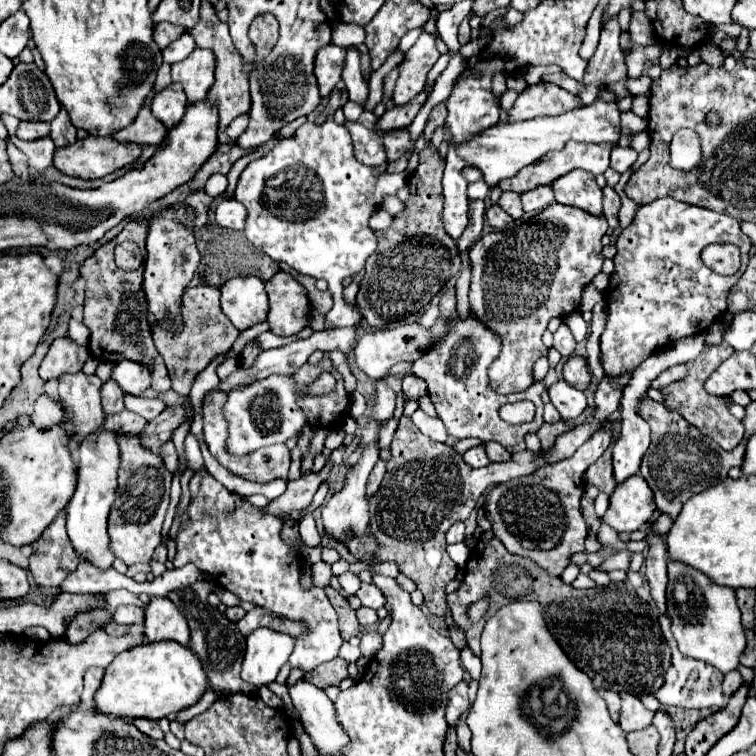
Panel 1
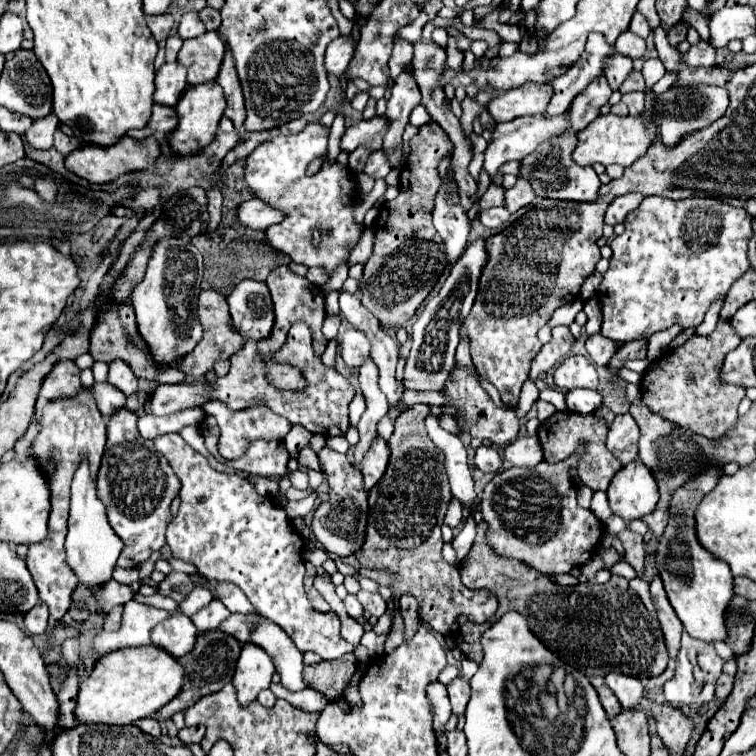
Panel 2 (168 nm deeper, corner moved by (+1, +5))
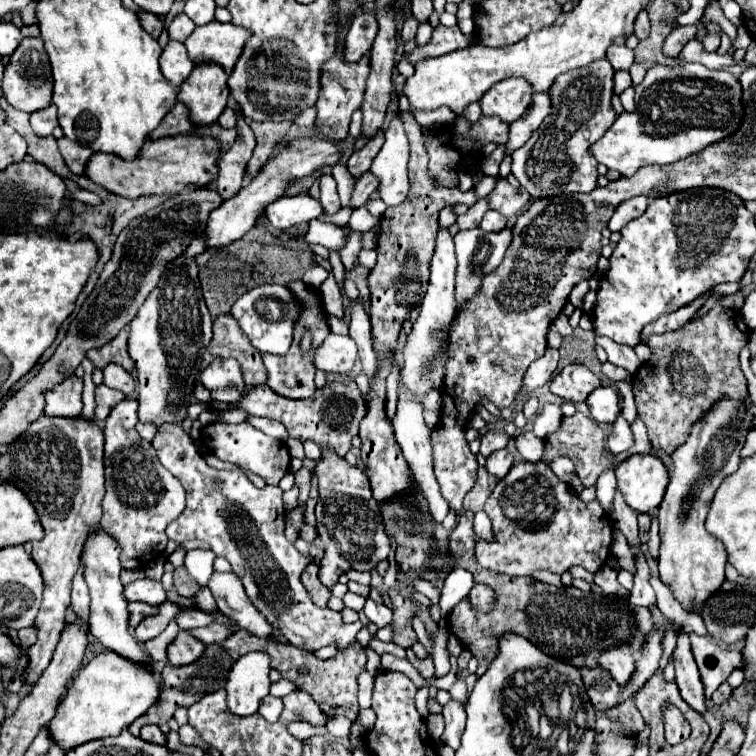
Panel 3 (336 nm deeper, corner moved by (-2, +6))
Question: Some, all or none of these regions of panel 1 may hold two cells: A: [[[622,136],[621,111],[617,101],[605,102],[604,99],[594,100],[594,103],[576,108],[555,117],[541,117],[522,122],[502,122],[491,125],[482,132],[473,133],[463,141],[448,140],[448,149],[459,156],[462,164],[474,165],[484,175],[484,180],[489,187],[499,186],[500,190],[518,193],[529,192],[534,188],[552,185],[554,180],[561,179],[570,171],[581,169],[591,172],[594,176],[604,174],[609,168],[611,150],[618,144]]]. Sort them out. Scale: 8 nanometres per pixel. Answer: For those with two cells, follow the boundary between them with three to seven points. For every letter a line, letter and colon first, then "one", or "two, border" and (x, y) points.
A: two, border (612, 145), (609, 142), (569, 140), (497, 184)

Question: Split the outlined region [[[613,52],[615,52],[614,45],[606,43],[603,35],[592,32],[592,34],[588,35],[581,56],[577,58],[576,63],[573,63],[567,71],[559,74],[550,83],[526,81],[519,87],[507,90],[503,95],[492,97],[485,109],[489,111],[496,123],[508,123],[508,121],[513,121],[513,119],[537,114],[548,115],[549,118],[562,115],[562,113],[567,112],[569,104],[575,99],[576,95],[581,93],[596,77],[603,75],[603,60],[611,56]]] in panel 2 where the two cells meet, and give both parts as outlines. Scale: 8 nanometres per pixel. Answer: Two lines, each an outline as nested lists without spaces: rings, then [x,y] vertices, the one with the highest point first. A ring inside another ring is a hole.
[[[588,35],[584,50],[567,71],[552,79],[552,97],[544,115],[553,118],[566,113],[575,96],[581,93],[596,77],[603,75],[603,60],[615,52],[614,45],[605,42],[603,35]]]
[[[526,81],[503,95],[492,97],[485,109],[496,123],[508,123],[520,117],[544,114],[551,97],[550,83]]]

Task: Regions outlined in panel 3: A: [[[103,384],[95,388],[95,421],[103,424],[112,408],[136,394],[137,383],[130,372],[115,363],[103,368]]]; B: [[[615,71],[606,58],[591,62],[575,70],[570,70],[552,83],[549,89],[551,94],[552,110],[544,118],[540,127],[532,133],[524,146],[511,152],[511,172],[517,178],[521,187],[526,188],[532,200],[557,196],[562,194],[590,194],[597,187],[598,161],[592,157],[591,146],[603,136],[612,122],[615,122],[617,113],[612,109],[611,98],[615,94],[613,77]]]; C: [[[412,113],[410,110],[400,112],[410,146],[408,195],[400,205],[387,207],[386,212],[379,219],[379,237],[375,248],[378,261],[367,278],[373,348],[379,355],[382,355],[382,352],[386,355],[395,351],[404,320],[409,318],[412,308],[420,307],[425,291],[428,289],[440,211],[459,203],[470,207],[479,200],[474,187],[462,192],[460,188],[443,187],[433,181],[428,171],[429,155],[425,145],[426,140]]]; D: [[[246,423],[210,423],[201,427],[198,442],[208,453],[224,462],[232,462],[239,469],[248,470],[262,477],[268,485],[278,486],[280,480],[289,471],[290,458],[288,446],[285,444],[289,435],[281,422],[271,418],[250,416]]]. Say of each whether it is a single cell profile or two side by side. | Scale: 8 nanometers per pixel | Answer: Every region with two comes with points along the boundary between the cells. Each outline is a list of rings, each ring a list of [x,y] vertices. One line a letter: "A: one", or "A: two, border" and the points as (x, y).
A: two, border (103, 384), (119, 389), (127, 396)
B: one
C: one
D: two, border (246, 423), (277, 440), (285, 442)

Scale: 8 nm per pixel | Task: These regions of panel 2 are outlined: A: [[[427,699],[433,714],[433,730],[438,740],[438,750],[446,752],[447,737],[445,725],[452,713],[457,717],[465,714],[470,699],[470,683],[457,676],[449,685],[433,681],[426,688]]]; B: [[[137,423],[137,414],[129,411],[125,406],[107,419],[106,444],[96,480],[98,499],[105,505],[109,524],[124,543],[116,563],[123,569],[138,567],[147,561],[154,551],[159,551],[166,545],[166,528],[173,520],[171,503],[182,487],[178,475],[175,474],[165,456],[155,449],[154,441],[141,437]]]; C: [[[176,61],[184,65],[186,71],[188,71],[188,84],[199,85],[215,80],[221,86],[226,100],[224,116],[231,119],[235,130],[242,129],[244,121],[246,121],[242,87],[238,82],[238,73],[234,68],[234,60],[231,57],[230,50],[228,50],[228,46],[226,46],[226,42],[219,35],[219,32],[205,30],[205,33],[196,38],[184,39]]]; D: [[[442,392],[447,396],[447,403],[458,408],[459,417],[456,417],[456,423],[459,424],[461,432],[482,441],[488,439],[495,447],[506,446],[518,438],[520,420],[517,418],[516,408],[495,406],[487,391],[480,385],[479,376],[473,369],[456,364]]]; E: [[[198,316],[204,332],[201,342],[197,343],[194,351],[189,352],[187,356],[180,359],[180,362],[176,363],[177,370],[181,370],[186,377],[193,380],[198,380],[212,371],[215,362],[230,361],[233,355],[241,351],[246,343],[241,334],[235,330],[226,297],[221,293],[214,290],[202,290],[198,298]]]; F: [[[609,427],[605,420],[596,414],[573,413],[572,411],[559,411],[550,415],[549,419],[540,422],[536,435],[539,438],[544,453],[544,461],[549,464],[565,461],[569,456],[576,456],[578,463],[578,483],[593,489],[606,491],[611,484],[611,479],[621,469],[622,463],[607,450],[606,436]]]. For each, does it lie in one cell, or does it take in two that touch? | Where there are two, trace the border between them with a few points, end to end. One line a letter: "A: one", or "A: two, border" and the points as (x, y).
A: two, border (446, 685), (449, 699), (452, 712)
B: one
C: two, border (228, 50), (225, 53), (215, 79)
D: one
E: one
F: one

